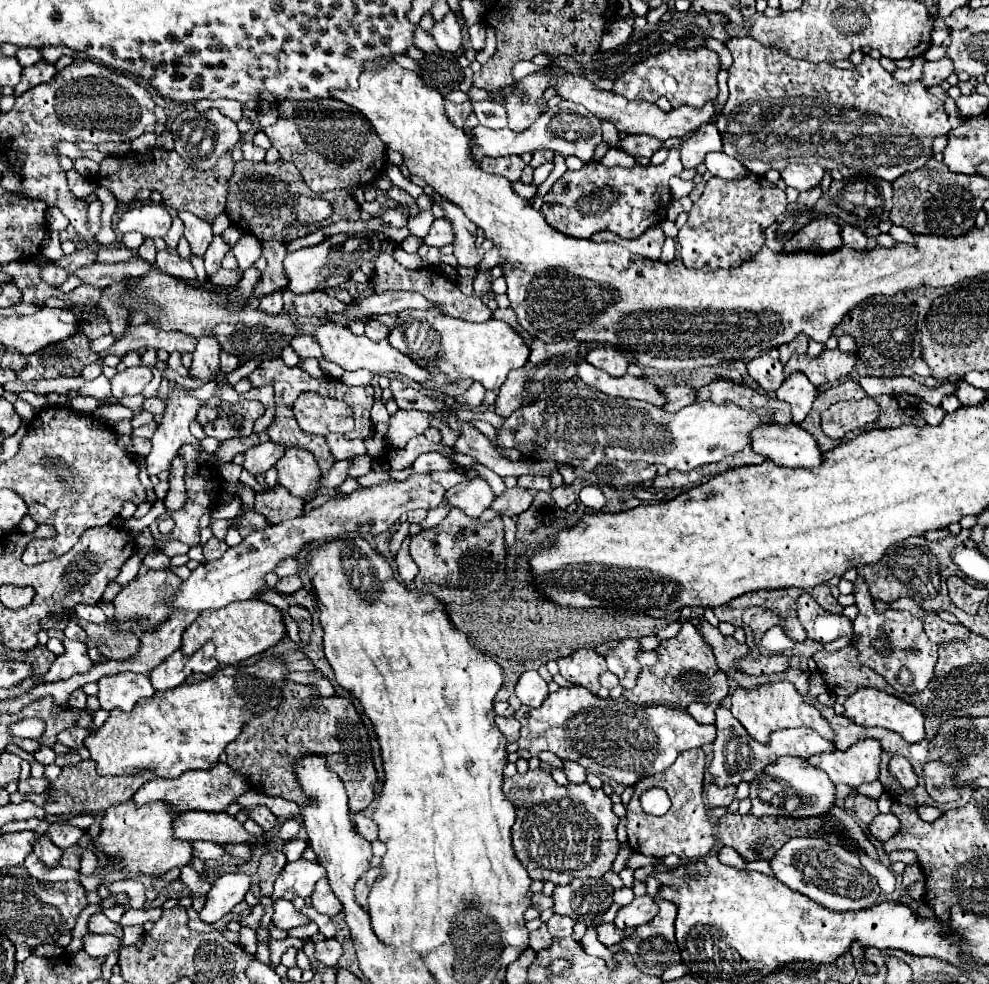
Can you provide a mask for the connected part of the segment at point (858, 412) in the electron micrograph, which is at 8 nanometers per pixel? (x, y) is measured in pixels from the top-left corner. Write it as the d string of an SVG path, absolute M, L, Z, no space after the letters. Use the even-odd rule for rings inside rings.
M872 398L858 401L840 401L822 412L822 430L830 438L842 438L844 434L872 424L880 414L878 404Z

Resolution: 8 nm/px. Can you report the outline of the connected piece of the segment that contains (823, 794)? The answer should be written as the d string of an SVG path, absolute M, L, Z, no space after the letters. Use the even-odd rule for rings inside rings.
M782 756L774 764L768 764L752 782L750 782L750 800L752 812L756 816L818 816L826 814L836 802L834 784L830 778L810 764L804 758Z

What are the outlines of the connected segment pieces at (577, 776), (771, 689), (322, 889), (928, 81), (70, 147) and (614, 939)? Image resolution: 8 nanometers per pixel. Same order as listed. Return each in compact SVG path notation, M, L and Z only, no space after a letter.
M564 758L562 760L562 766L564 766L564 774L568 776L570 782L576 782L576 784L578 782L586 782L586 770L578 762Z
M770 682L770 684L762 684L758 688L746 690L746 688L736 688L730 694L732 700L732 714L742 722L742 726L746 728L746 732L750 734L750 738L766 744L768 742L768 734L780 728L798 728L798 726L810 726L814 728L820 736L834 740L834 730L830 728L828 720L822 718L820 710L812 704L804 702L804 696L794 688L794 684L790 682Z
M326 878L318 880L318 884L312 892L312 906L320 914L326 914L326 916L336 916L338 912L342 912L342 902L338 900L338 896L334 896Z
M942 58L942 60L938 60L938 62L926 62L920 82L922 82L926 88L930 88L930 86L936 86L936 84L944 82L952 72L954 72L954 68L952 68L950 60L946 60L946 58Z
M58 142L58 144L56 144L56 150L58 150L60 156L68 156L68 158L72 158L72 160L82 156L82 152L78 150L78 146L72 144L72 142Z
M600 924L596 930L598 930L598 940L607 947L618 944L626 936L630 936L630 930L620 930L614 924Z

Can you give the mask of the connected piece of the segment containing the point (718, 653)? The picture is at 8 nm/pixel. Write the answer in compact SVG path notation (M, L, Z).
M700 618L698 632L704 638L704 642L712 646L714 656L716 656L716 662L722 668L722 672L734 674L736 672L734 670L734 660L746 656L748 654L748 646L736 642L733 637L722 636L720 630L716 626L710 626L704 618Z

